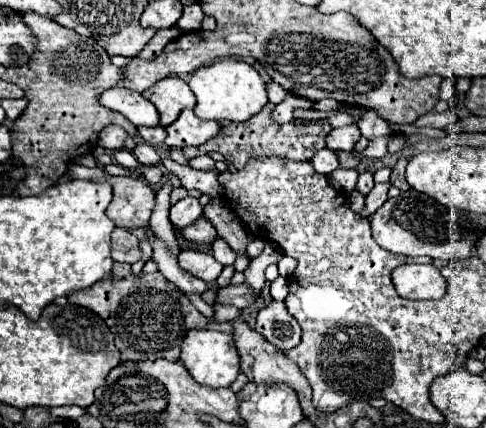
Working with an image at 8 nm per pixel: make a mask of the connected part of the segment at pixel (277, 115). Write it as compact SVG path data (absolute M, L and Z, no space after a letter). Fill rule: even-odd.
M288 95L282 103L278 103L274 109L272 109L272 119L276 123L288 123L292 121L292 111L296 107L302 107L302 109L312 109L312 101L310 99L304 99L304 97L298 97L298 95Z

